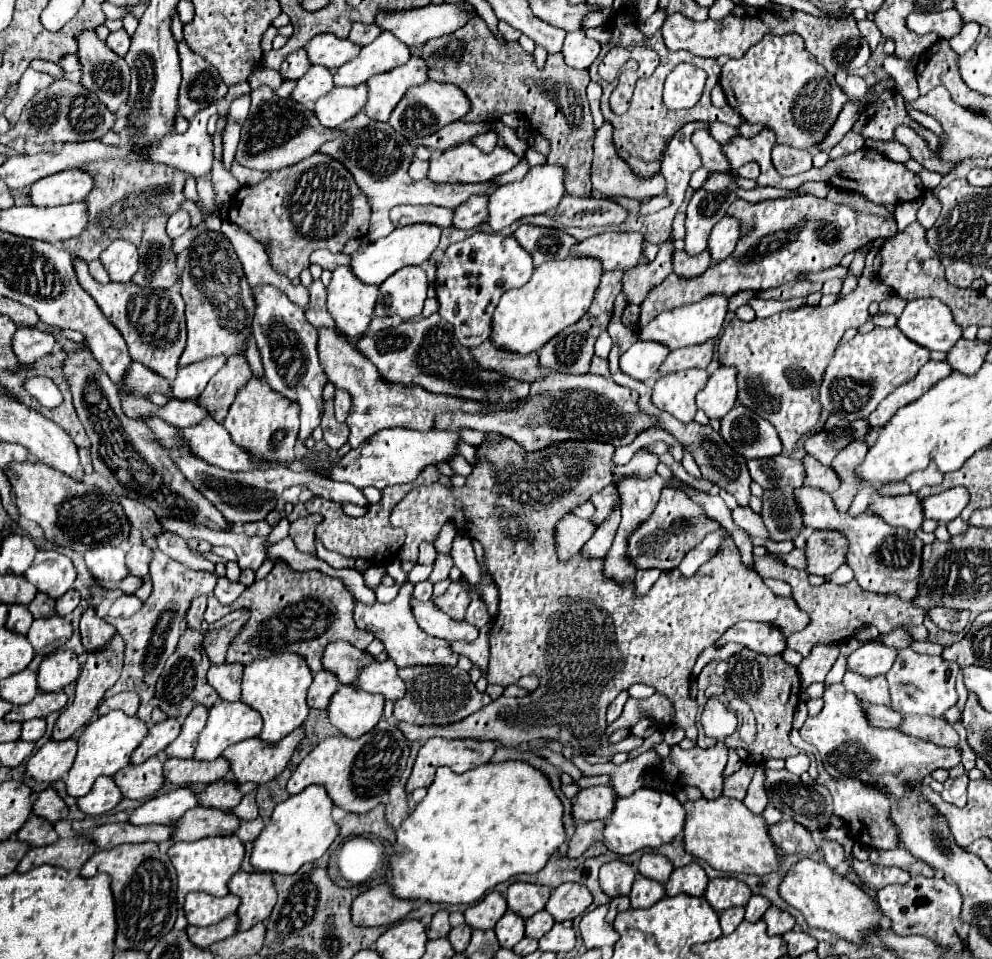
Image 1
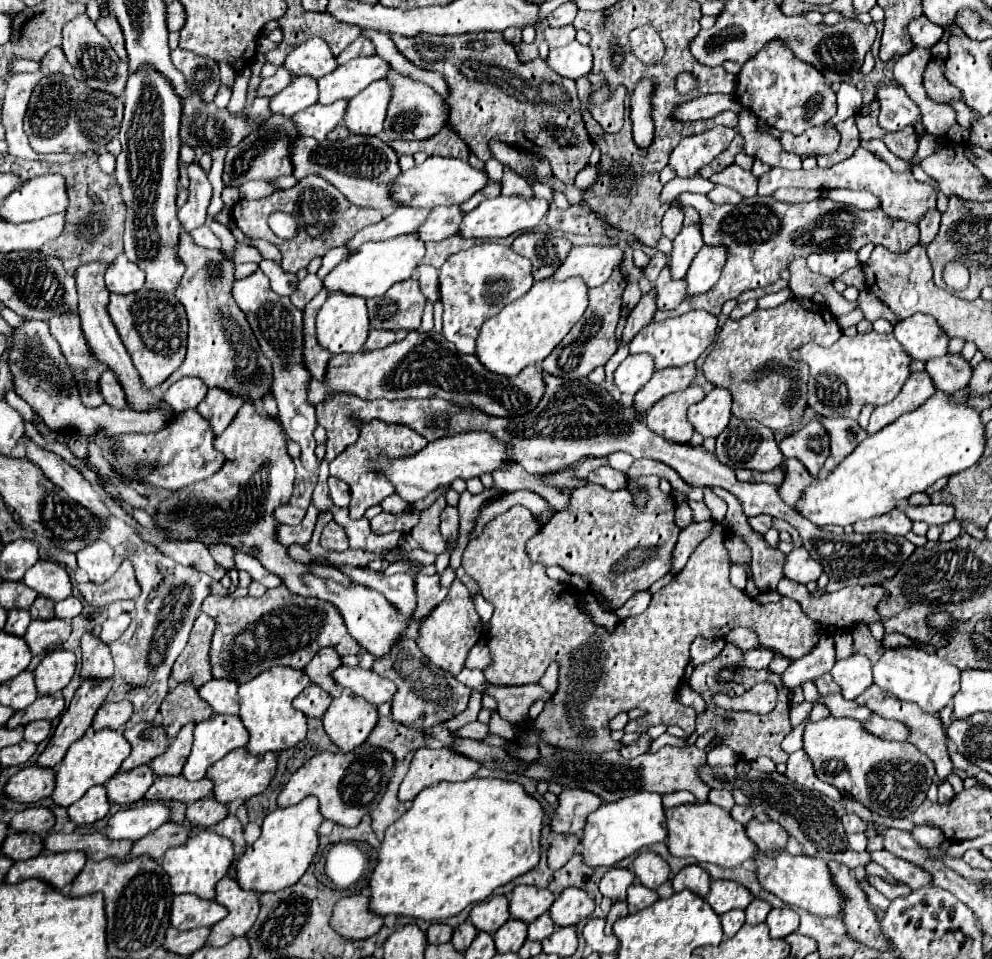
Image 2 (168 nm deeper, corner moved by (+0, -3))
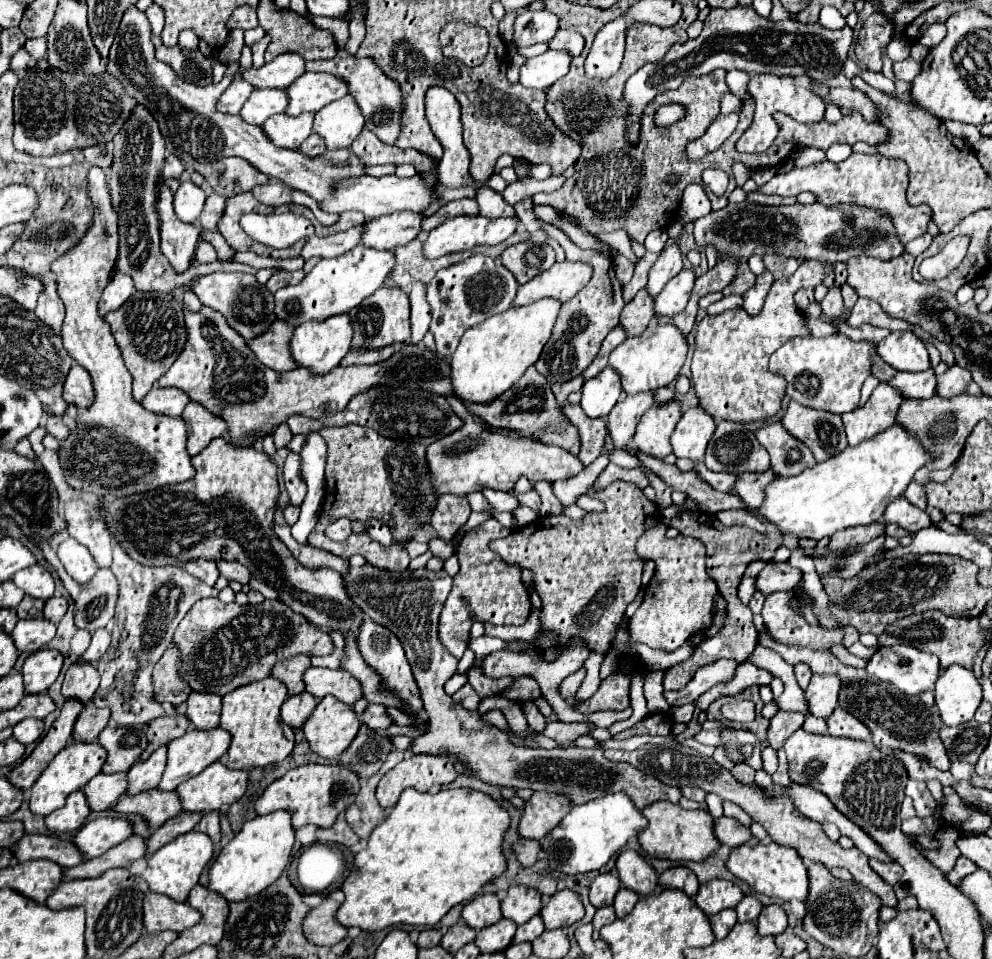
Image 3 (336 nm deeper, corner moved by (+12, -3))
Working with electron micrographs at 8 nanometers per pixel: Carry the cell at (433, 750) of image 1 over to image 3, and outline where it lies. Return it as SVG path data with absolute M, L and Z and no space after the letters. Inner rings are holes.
M414 754L400 764L396 764L378 784L376 798L382 808L394 806L406 788L416 788L418 792L428 792L434 784L450 784L456 780L458 770L446 756Z

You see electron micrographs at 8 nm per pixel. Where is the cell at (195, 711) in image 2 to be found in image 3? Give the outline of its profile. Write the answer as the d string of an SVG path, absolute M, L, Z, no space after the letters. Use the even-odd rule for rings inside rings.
M176 712L176 716L170 718L170 720L168 720L168 718L156 718L156 720L150 724L148 732L146 732L148 745L146 750L142 752L140 759L148 759L148 756L150 756L156 748L160 748L160 746L168 744L170 740L174 740L174 738L186 734L188 728L190 728L188 716L186 716L186 714L180 714L180 712Z

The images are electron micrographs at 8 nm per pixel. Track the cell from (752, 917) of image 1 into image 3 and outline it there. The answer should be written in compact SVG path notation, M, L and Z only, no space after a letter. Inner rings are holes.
M744 896L740 900L740 904L736 906L738 922L752 922L752 920L756 920L760 910L762 910L762 904L754 896Z

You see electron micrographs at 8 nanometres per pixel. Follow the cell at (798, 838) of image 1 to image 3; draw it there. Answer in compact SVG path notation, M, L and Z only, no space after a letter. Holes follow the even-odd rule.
M722 816L722 818L716 820L716 838L720 840L720 844L726 844L726 846L734 848L734 846L750 842L754 836L752 836L748 826L740 824L734 818Z

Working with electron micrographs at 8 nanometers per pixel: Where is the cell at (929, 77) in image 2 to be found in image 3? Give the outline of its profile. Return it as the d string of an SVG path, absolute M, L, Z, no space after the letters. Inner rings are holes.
M906 58L902 62L894 62L894 74L898 80L912 82L920 74L920 62L914 62L912 58Z

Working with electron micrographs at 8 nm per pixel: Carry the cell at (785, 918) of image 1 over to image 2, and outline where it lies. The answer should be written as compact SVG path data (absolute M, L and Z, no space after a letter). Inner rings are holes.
M792 908L772 910L766 918L766 924L770 926L770 936L772 938L786 938L794 930L798 930L798 914Z

